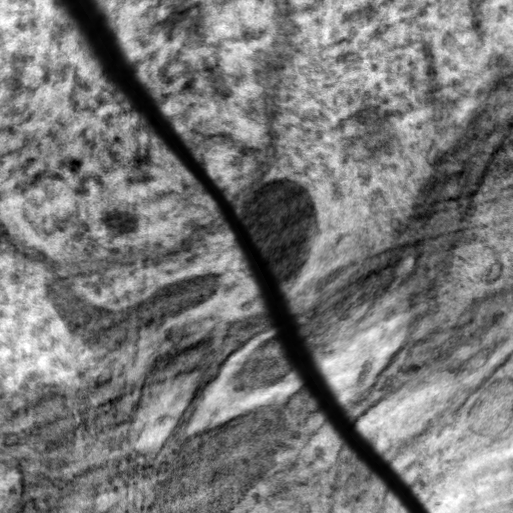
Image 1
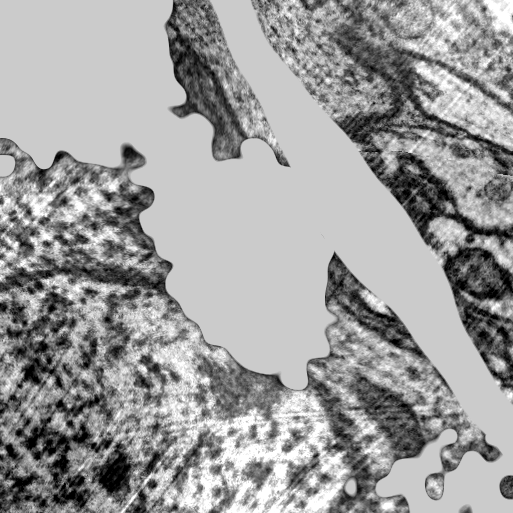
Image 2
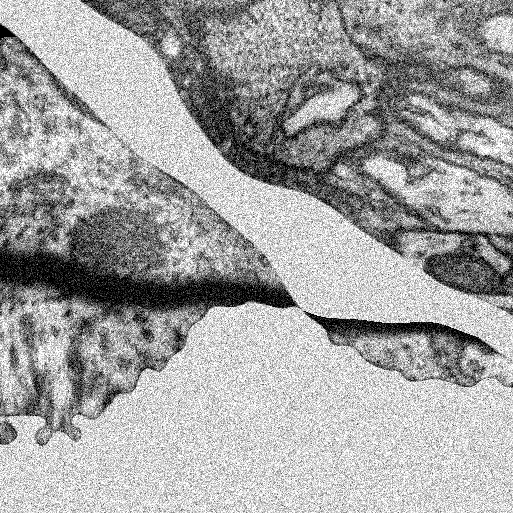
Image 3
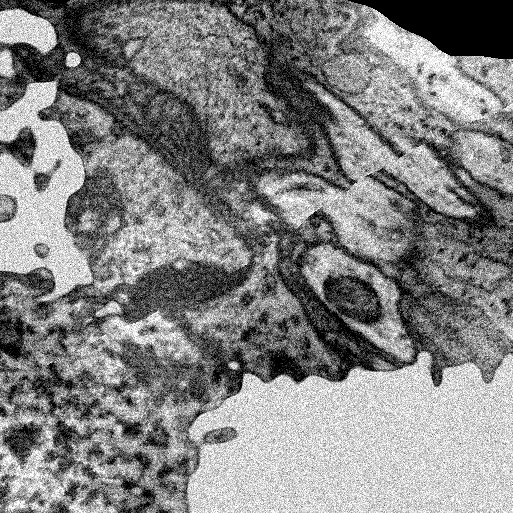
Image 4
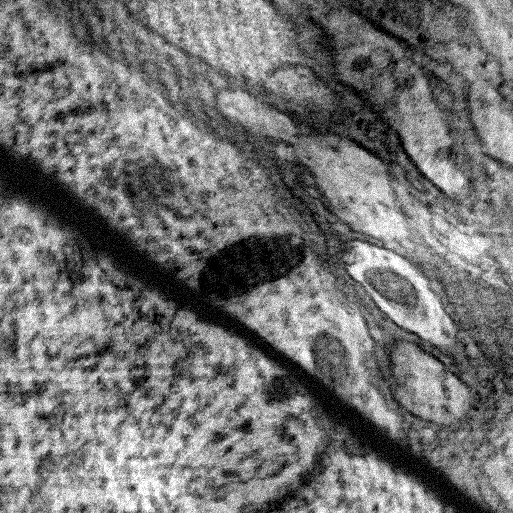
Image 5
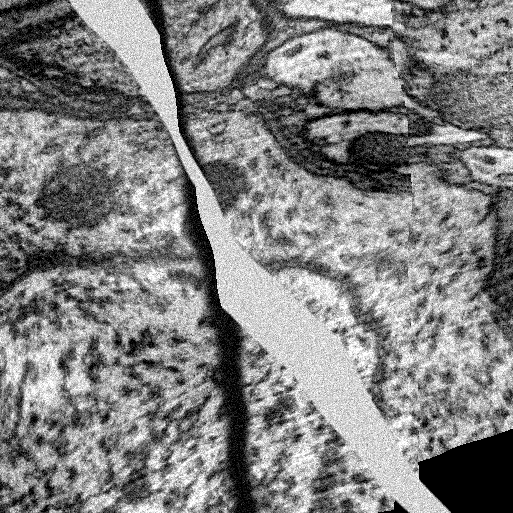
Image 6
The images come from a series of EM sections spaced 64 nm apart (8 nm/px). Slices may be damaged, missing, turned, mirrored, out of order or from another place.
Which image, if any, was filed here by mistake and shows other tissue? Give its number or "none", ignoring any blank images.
none

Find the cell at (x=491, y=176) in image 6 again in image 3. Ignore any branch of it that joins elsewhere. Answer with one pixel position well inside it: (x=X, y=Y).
(x=503, y=371)

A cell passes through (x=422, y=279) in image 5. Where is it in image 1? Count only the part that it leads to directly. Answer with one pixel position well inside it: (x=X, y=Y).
(x=271, y=366)

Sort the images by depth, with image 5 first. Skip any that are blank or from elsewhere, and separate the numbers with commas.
5, 1, 4, 2, 6, 3

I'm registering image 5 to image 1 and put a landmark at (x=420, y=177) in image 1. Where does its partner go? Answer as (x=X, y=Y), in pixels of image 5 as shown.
(x=198, y=129)

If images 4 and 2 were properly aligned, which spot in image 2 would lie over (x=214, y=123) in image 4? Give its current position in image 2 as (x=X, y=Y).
(x=249, y=105)

